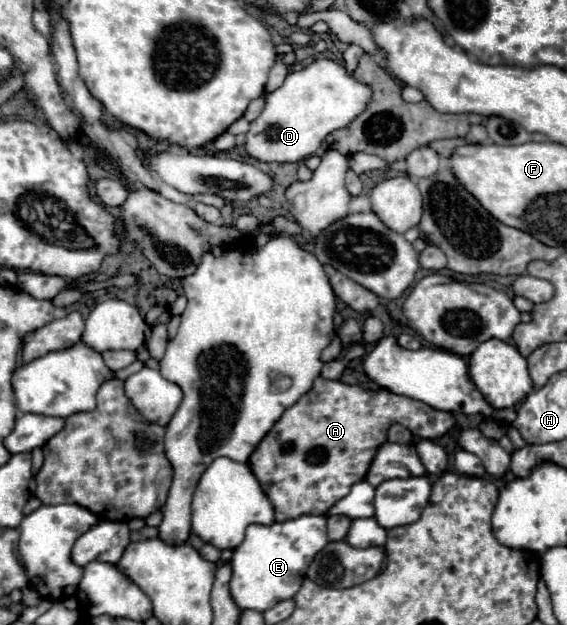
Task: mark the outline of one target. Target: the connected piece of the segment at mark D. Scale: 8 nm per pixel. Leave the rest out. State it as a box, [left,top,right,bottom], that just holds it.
[245,59,369,163]

